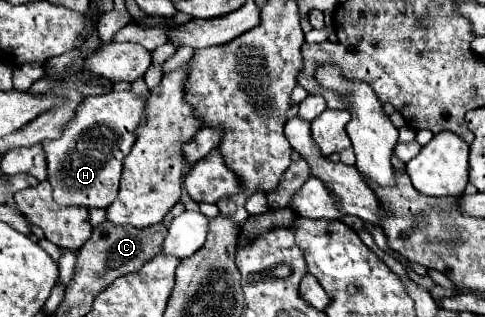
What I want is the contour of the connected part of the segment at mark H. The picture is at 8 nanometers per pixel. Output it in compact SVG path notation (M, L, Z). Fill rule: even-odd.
M110 91L96 99L86 97L74 115L74 121L62 129L62 137L42 141L48 163L48 181L58 205L106 209L116 199L122 161L134 145L134 129L144 119L146 101L146 97L138 97L132 91Z

